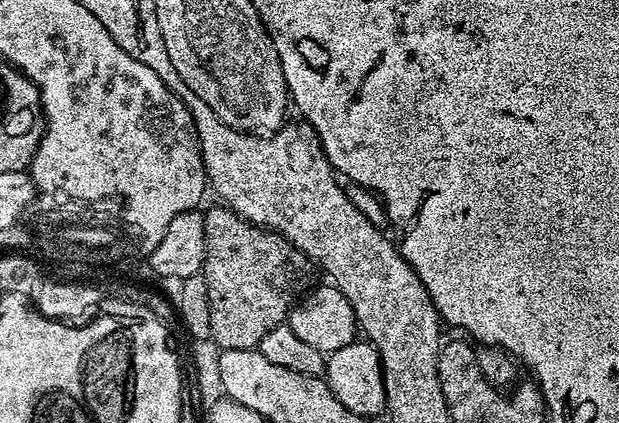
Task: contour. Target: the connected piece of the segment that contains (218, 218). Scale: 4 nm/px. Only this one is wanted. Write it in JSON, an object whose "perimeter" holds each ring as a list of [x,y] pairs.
{"perimeter":[[[223,203],[204,209],[202,214],[205,221],[202,274],[208,285],[211,339],[221,350],[255,349],[262,335],[285,324],[292,306],[309,288],[308,256],[280,234],[252,225]]]}

